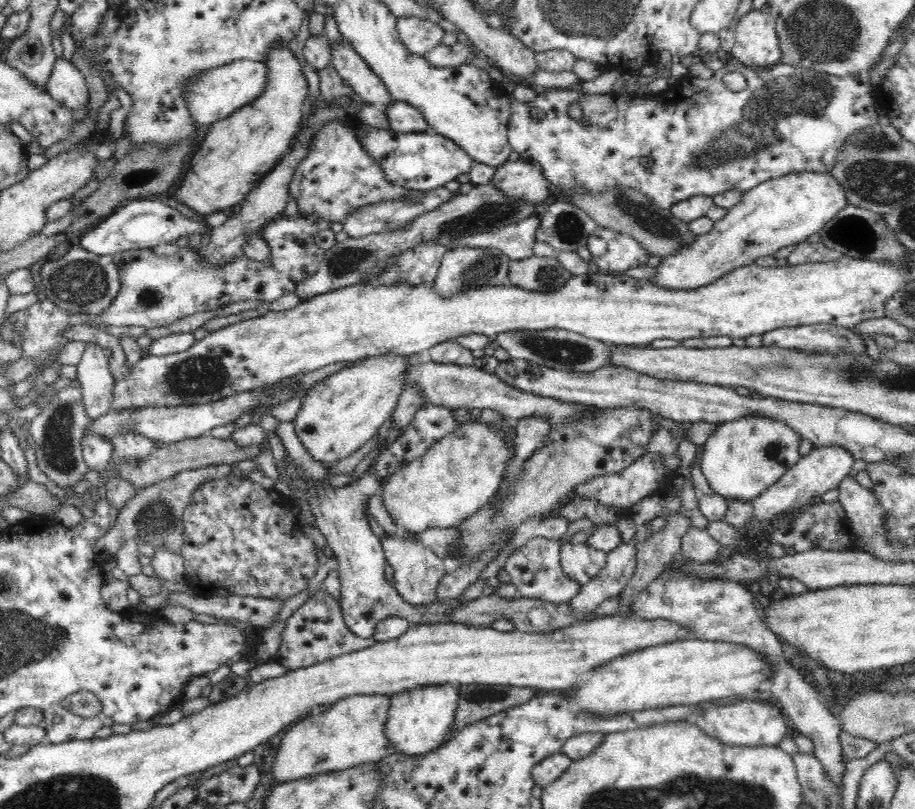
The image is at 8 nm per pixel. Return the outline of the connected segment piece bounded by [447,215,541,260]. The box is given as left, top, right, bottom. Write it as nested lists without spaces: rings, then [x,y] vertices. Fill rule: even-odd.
[[[540,215],[528,216],[514,224],[501,226],[490,232],[464,235],[452,241],[447,251],[459,247],[494,248],[500,250],[510,260],[526,259],[534,255],[536,231],[540,223]]]

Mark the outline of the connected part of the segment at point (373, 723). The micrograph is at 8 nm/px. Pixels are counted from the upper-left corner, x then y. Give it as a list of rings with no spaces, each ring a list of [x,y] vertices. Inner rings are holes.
[[[356,694],[337,700],[329,705],[324,712],[315,712],[311,716],[298,720],[282,738],[278,752],[274,757],[272,765],[274,780],[285,783],[311,775],[346,770],[346,768],[352,768],[352,766],[358,766],[366,762],[377,763],[381,758],[394,754],[395,746],[390,745],[390,741],[384,733],[390,701],[391,696],[386,694]]]

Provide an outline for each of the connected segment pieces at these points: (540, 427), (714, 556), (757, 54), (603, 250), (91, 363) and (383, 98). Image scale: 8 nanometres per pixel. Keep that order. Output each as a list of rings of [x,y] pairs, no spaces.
[[[526,416],[516,421],[514,456],[524,463],[544,446],[552,424],[543,416]]]
[[[691,525],[681,536],[681,547],[677,554],[681,554],[681,558],[698,563],[717,563],[720,560],[720,546],[706,529]]]
[[[752,9],[748,14],[734,22],[732,26],[735,33],[735,43],[731,49],[732,57],[736,57],[742,64],[749,67],[766,66],[766,64],[775,65],[780,63],[781,52],[776,30],[776,23],[769,14]]]
[[[596,227],[588,237],[587,248],[592,255],[591,263],[594,269],[611,274],[624,273],[628,268],[644,265],[649,257],[645,248],[635,238],[608,227]]]
[[[92,342],[85,344],[77,364],[77,380],[81,385],[85,416],[94,419],[111,410],[116,385],[102,345]]]
[[[340,36],[331,44],[332,63],[339,75],[357,94],[357,99],[380,108],[388,108],[394,101],[384,81],[372,72],[368,63]]]

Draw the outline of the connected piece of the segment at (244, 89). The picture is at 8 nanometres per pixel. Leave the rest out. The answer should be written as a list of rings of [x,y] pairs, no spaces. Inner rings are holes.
[[[236,60],[218,68],[194,74],[184,84],[184,99],[192,118],[198,125],[212,125],[214,122],[229,118],[234,112],[256,100],[268,82],[268,71],[263,61]]]

